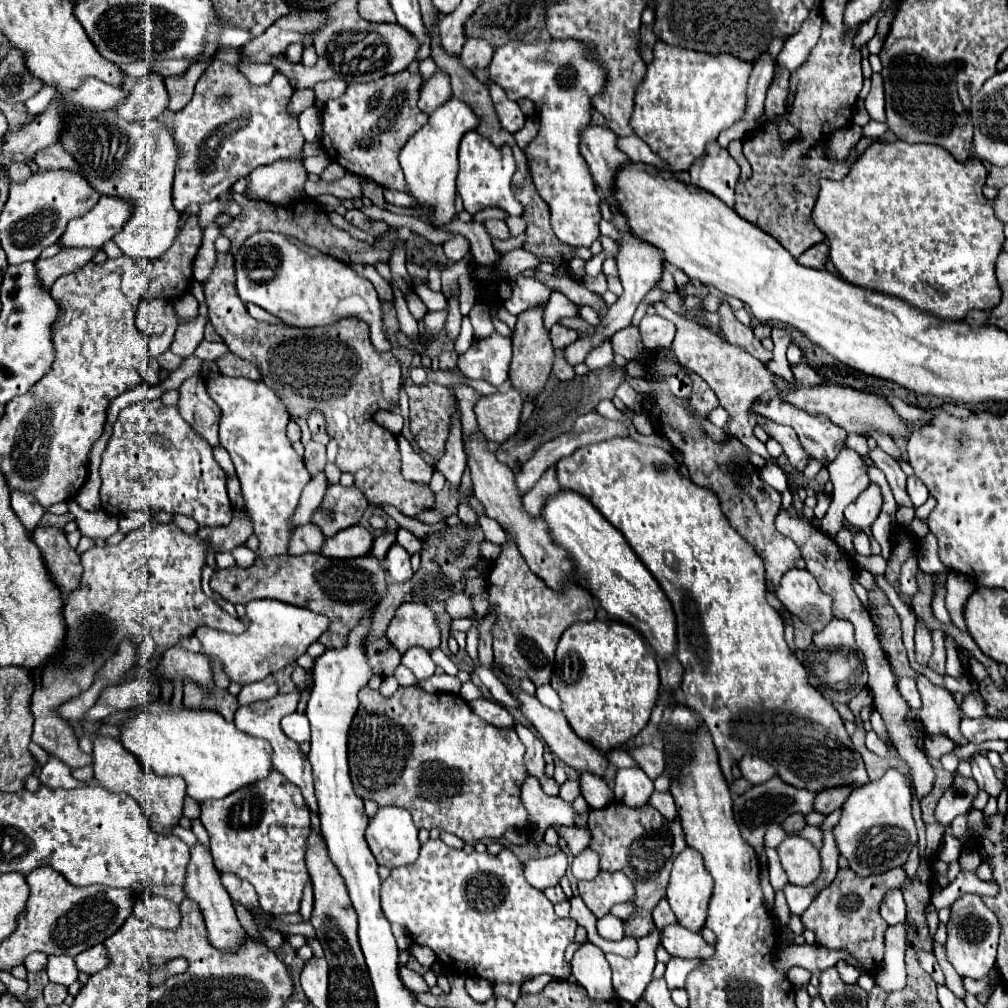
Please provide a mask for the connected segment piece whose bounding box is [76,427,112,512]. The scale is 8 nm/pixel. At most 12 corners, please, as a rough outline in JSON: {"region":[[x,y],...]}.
{"region":[[104,427],[88,456],[88,477],[76,498],[89,512],[101,508],[100,455],[112,429]]}

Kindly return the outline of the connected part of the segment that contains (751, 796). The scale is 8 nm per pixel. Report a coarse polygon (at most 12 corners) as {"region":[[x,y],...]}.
{"region":[[780,777],[734,799],[744,839],[762,863],[766,827],[814,809],[814,791]]}

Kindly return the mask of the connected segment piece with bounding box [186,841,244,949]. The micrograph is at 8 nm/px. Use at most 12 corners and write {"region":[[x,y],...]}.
{"region":[[190,847],[186,893],[204,913],[210,941],[236,949],[236,911],[212,853]]}

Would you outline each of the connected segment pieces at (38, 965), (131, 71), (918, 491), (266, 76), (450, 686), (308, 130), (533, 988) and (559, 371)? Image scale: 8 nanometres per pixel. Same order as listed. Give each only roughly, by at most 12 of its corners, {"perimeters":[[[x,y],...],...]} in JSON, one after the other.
{"perimeters":[[[30,953],[24,966],[28,971],[38,972],[46,968],[48,956]],[[146,61],[122,65],[130,77],[144,77],[150,71]],[[908,477],[908,495],[914,507],[928,499],[928,489],[918,477]],[[248,65],[244,75],[256,85],[270,83],[274,65]],[[432,675],[420,681],[424,691],[460,691],[460,679]],[[306,109],[298,125],[306,141],[320,137],[320,109]],[[534,977],[520,989],[524,995],[538,993],[553,977]],[[564,349],[554,351],[552,373],[560,381],[574,377]]]}

